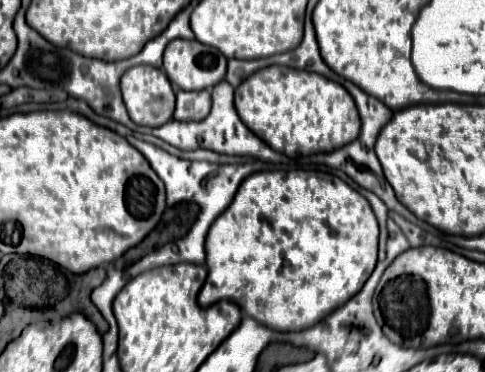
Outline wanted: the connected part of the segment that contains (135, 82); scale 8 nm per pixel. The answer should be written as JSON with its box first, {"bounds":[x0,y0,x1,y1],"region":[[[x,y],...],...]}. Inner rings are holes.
{"bounds":[120,66,176,126],"region":[[[134,66],[124,72],[124,76],[120,80],[120,88],[122,88],[122,98],[126,104],[126,110],[136,124],[162,126],[172,118],[176,96],[174,96],[172,84],[170,84],[168,76],[164,74],[164,70],[154,68],[154,66]]]}

